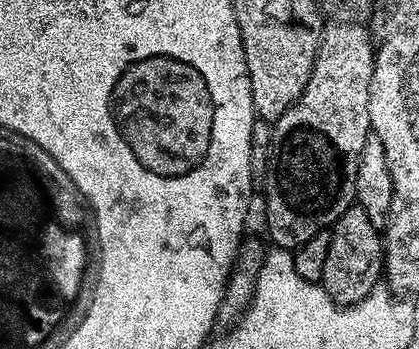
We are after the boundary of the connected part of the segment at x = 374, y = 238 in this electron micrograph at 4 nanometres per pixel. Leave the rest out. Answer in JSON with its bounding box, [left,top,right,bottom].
[320,205,385,306]

